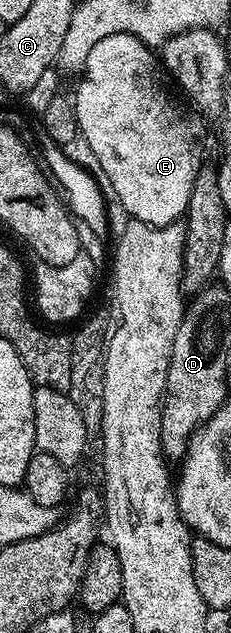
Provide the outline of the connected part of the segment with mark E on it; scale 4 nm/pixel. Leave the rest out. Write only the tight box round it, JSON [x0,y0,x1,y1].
[72,34,203,226]

